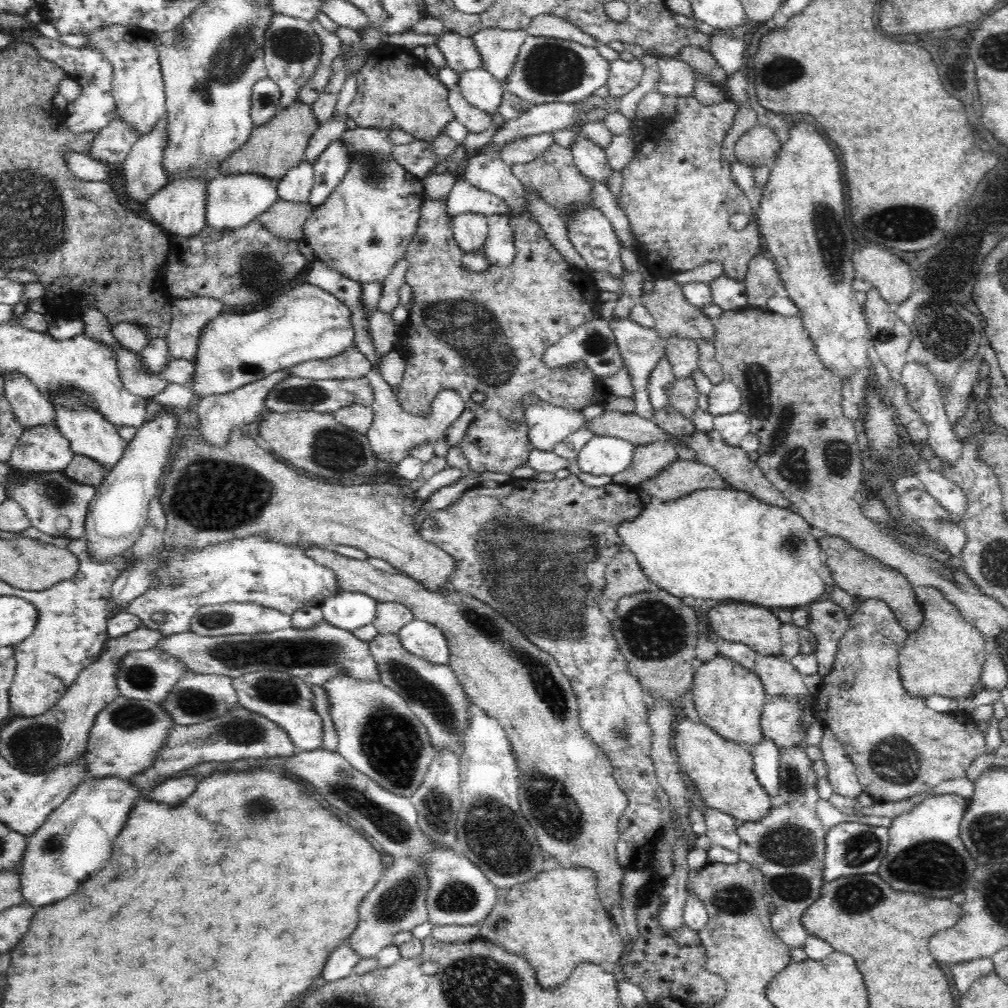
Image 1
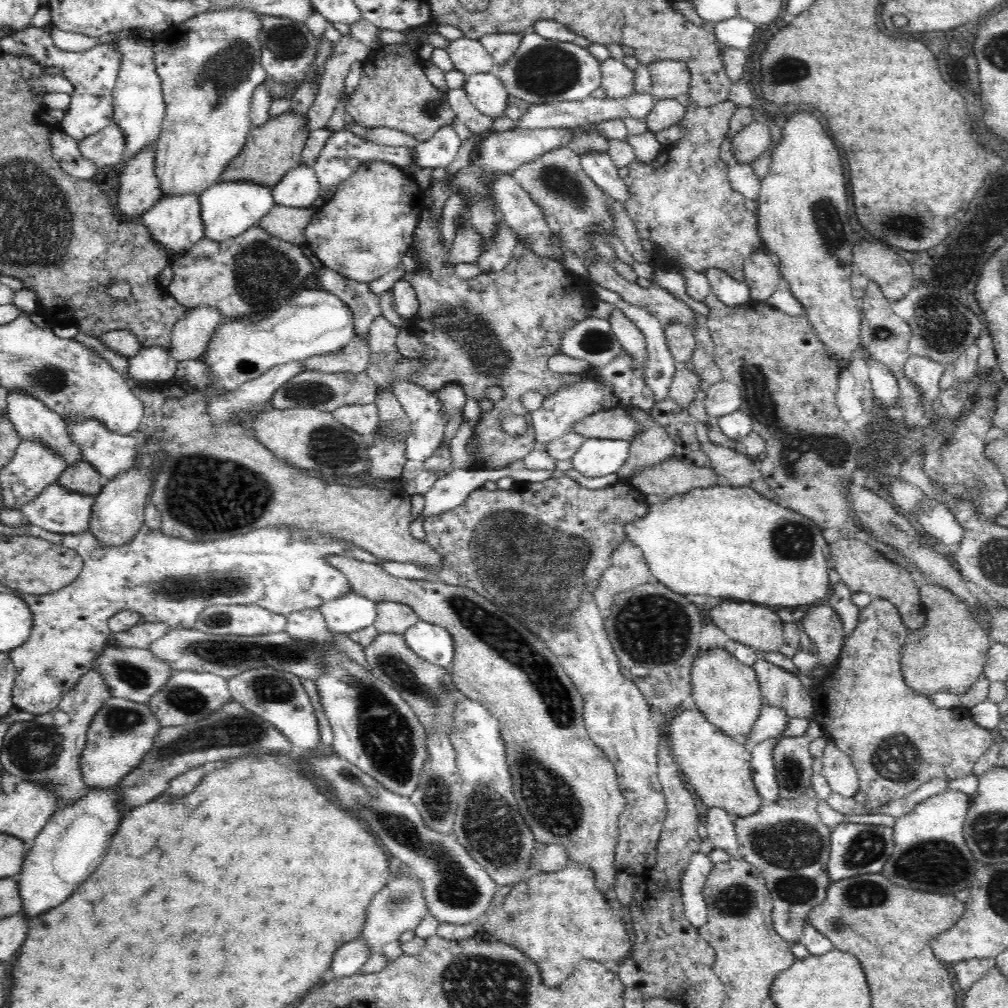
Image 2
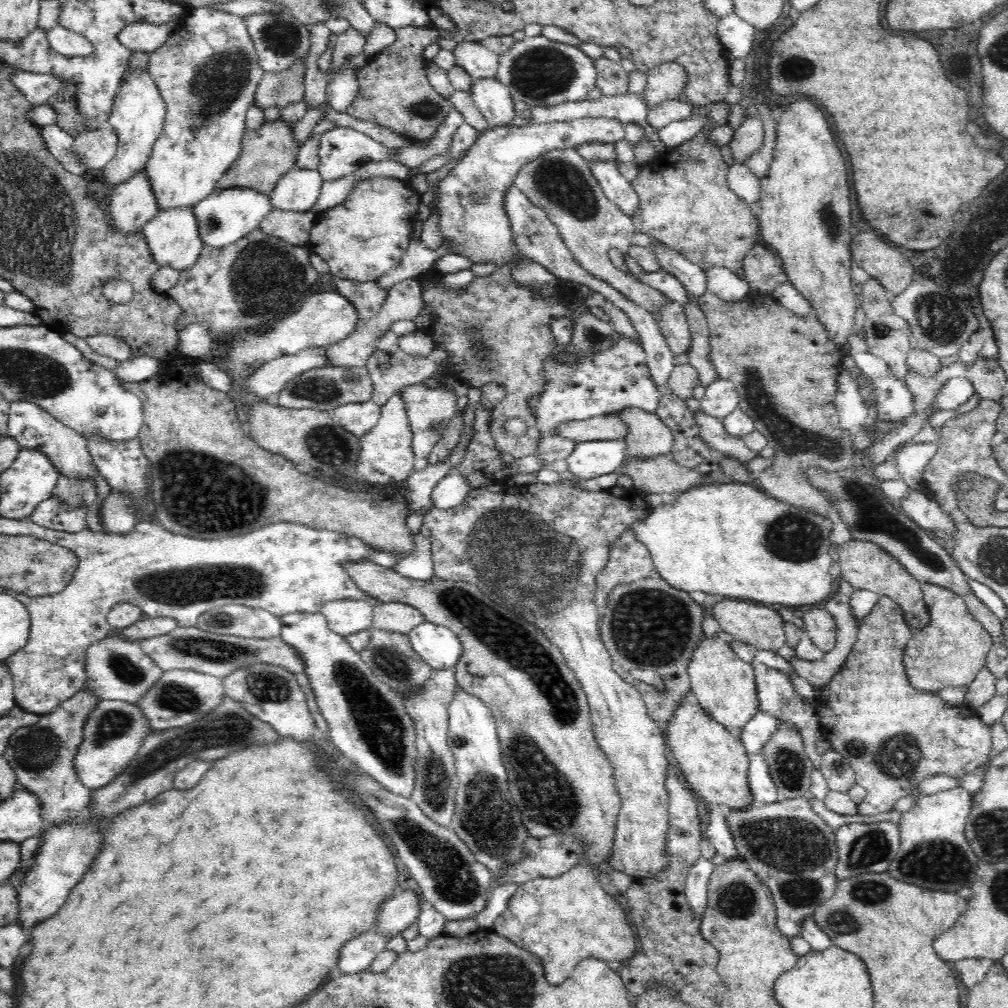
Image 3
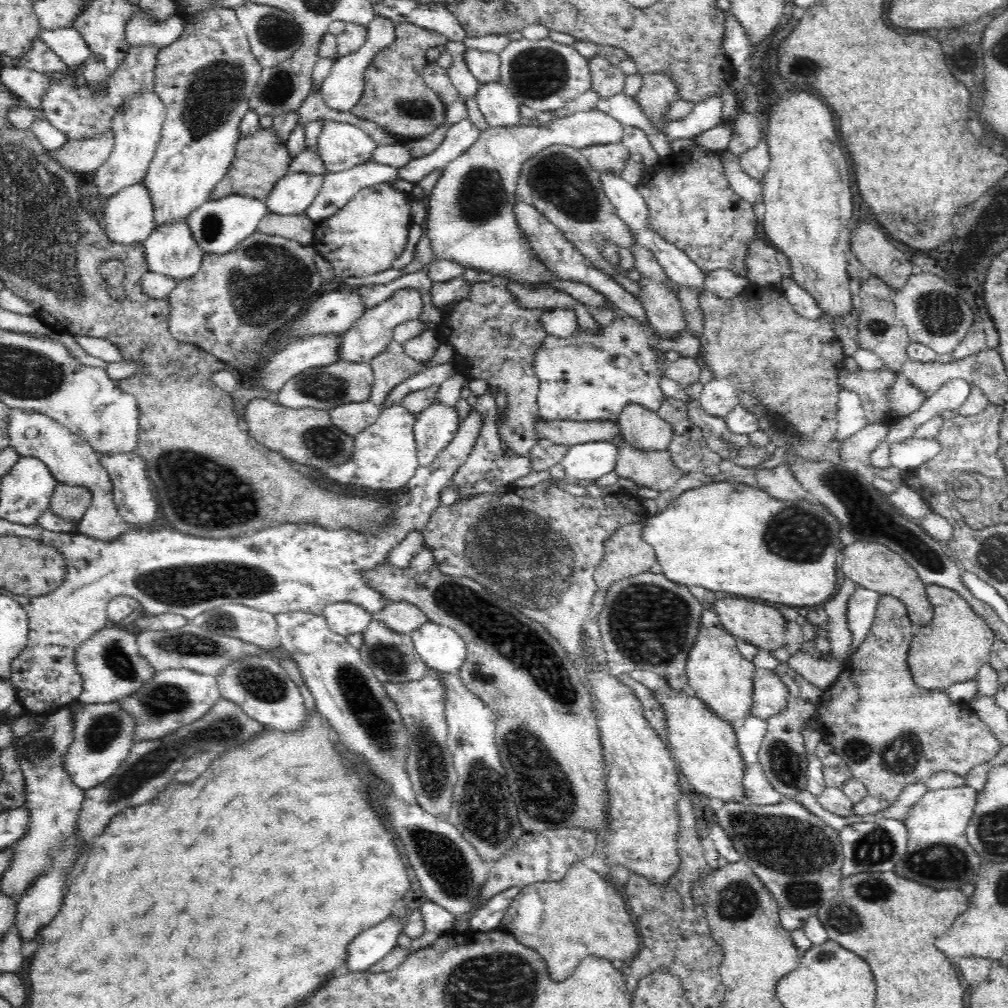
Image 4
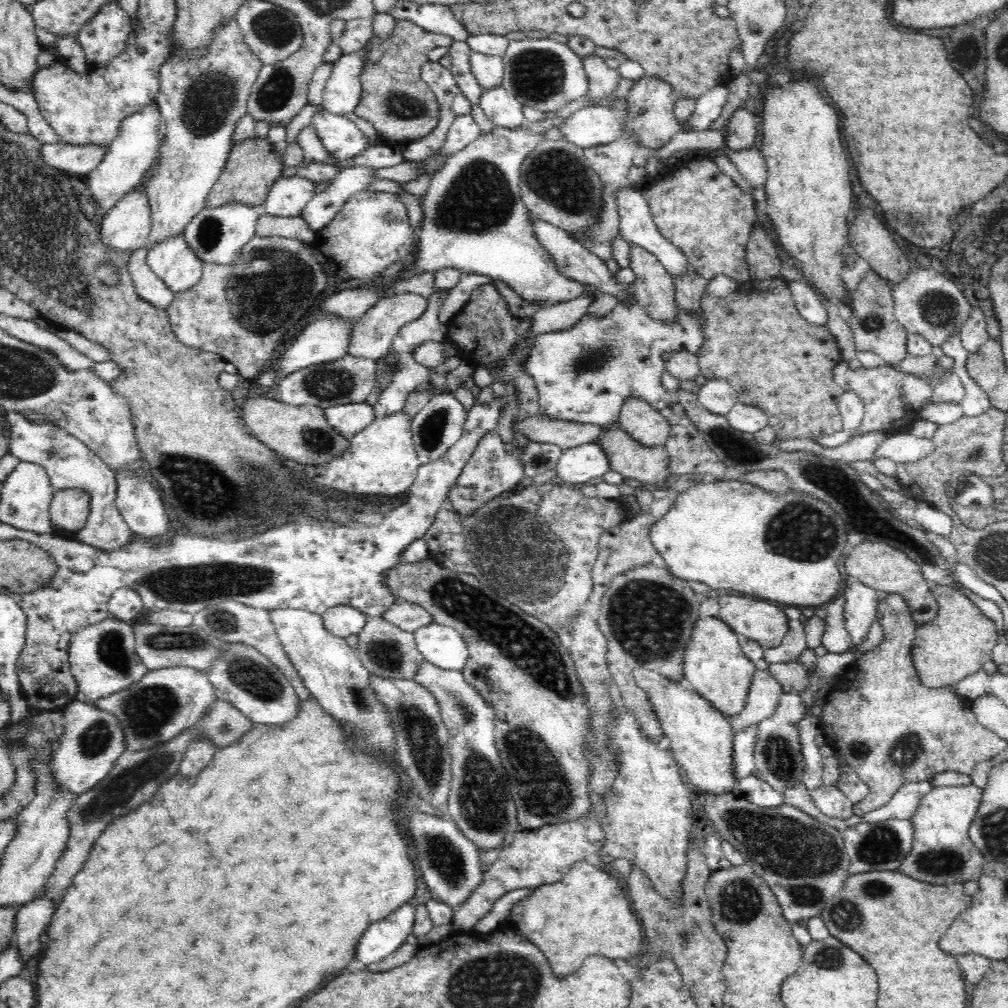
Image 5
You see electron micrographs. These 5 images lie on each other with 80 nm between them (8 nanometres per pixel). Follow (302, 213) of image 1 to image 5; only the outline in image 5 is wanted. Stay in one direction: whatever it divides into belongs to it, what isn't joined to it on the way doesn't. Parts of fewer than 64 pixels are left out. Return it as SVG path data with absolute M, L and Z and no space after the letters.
M262 214L256 221L255 236L295 238L308 242L314 240L316 233L310 230L302 216L272 217Z

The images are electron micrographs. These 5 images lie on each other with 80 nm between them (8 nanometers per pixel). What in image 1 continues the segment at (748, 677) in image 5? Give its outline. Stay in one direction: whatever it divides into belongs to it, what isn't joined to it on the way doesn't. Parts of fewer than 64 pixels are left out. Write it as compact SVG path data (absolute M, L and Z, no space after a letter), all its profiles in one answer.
M716 654L712 660L706 660L695 668L691 692L700 720L721 737L750 745L763 739L760 719L768 696L753 670L724 654Z

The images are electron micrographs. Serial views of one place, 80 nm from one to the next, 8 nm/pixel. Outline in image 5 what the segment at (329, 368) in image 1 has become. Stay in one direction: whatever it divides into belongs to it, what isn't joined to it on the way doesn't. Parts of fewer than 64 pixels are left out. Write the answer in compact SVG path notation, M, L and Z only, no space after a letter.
M413 292L394 293L381 298L368 312L354 322L350 354L376 360L389 354L393 340L399 334L400 328L418 320L429 308L429 299Z

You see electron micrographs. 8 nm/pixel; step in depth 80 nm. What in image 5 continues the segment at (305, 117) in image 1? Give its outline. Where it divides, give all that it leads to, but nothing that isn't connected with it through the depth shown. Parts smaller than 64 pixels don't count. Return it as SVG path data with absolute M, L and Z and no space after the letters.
M252 138L234 145L220 178L208 193L205 208L215 210L227 205L243 205L250 208L263 206L270 187L282 176L282 168L284 168L283 157L278 157L272 152L268 138L266 140Z

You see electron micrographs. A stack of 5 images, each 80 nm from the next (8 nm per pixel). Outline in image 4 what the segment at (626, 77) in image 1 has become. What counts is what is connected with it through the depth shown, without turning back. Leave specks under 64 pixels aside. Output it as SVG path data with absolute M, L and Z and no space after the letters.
M601 53L594 58L587 59L592 92L600 98L610 98L624 92L624 71L612 64Z

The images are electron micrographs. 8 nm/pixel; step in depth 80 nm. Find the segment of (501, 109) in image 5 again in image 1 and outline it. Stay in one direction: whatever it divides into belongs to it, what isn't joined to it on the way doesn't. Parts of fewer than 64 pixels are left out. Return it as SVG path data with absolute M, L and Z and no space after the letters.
M484 68L460 72L458 76L461 94L470 104L488 114L498 112L504 90L502 90L502 83L492 73Z

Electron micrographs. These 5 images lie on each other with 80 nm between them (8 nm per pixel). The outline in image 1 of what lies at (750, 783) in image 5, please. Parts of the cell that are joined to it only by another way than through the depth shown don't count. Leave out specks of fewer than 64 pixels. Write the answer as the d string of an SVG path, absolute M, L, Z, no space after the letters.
M770 737L750 745L754 774L769 798L779 795L779 748Z

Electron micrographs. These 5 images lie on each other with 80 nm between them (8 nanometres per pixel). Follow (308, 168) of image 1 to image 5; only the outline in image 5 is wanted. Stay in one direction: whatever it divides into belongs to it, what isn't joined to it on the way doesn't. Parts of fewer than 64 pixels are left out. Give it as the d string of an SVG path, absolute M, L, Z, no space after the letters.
M298 176L280 178L270 187L264 200L264 214L272 217L301 216L306 204L316 196L313 191L316 184Z

